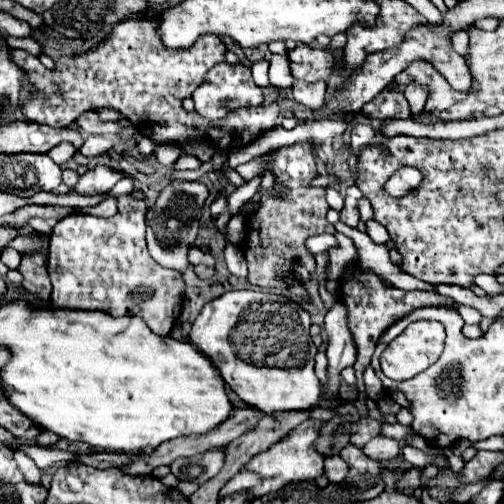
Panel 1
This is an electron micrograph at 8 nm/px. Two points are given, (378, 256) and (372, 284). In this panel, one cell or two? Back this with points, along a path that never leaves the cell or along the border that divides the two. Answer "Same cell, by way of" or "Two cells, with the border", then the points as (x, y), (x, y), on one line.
Two cells, with the border (356, 263), (361, 268), (373, 270), (373, 272), (376, 272), (395, 288), (406, 291), (434, 291)

